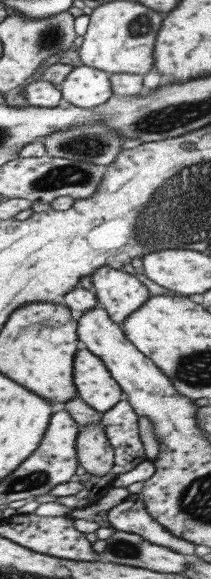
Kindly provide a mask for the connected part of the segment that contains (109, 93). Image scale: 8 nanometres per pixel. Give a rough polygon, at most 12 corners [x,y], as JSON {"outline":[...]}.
{"outline":[[82,64],[63,81],[63,99],[103,106],[114,95],[110,73]]}

